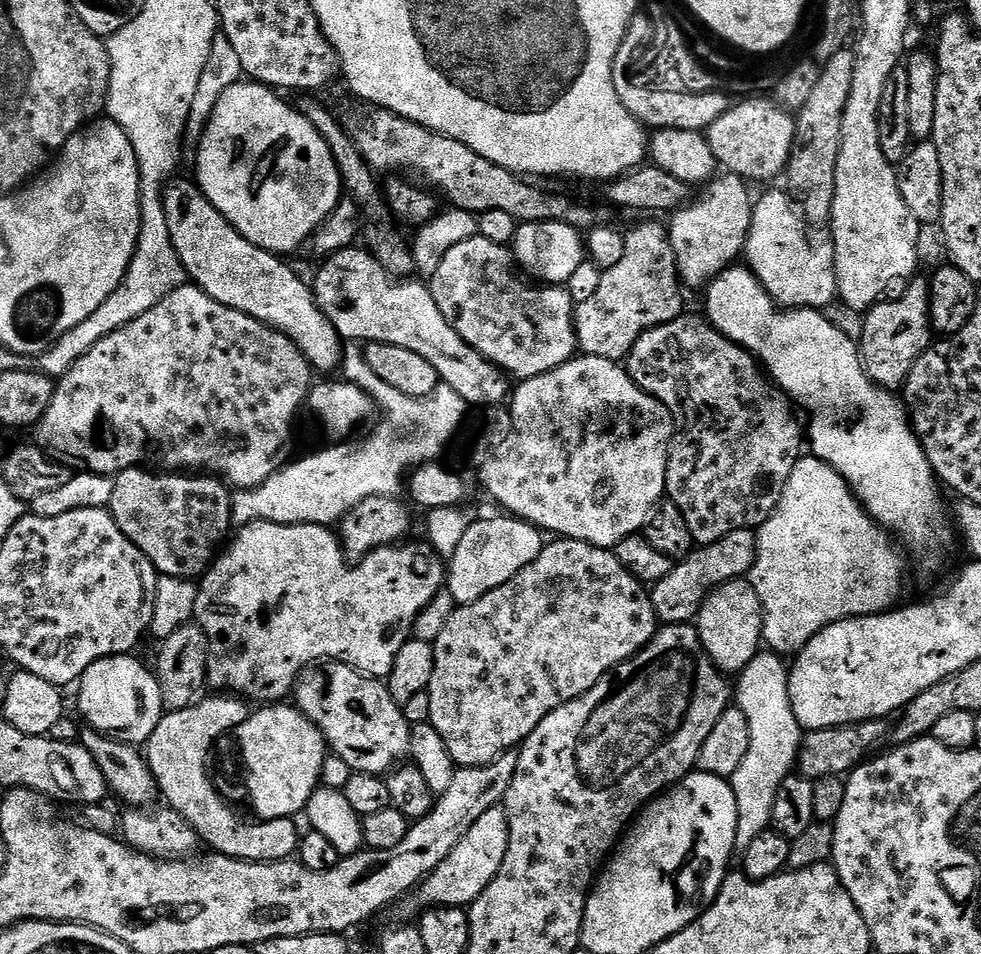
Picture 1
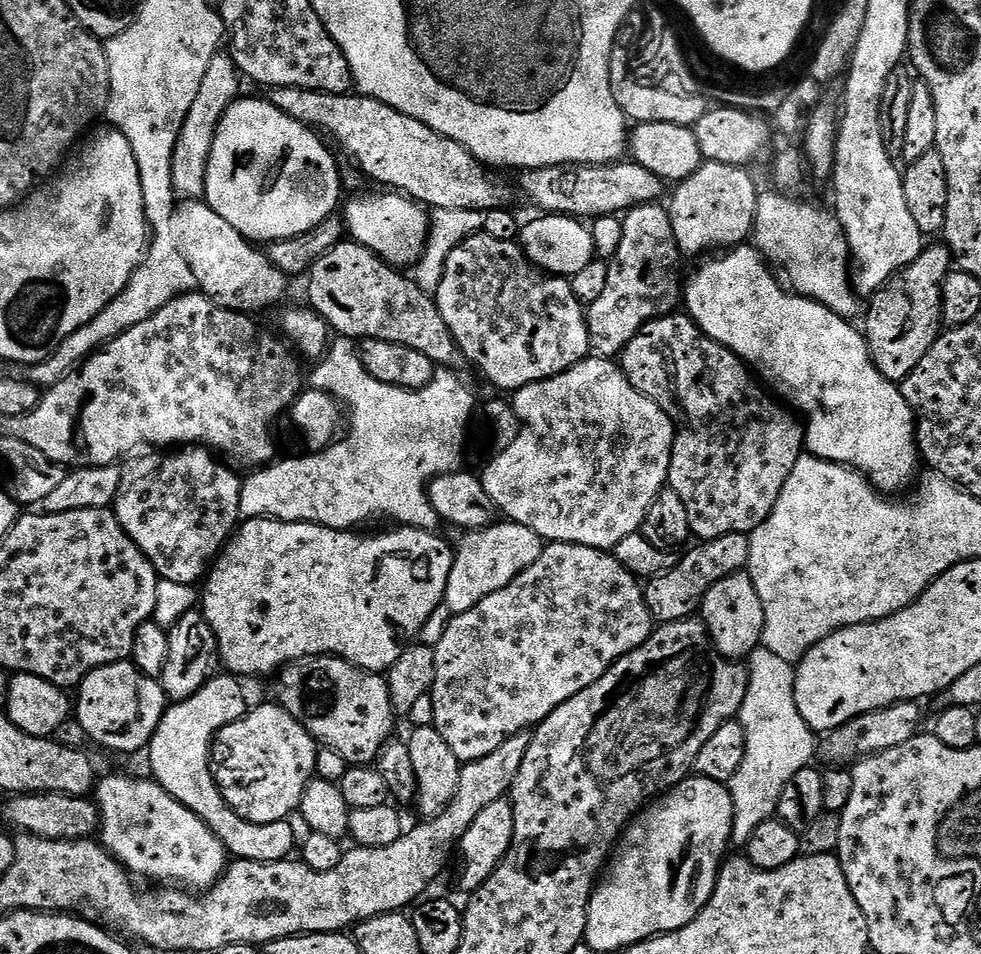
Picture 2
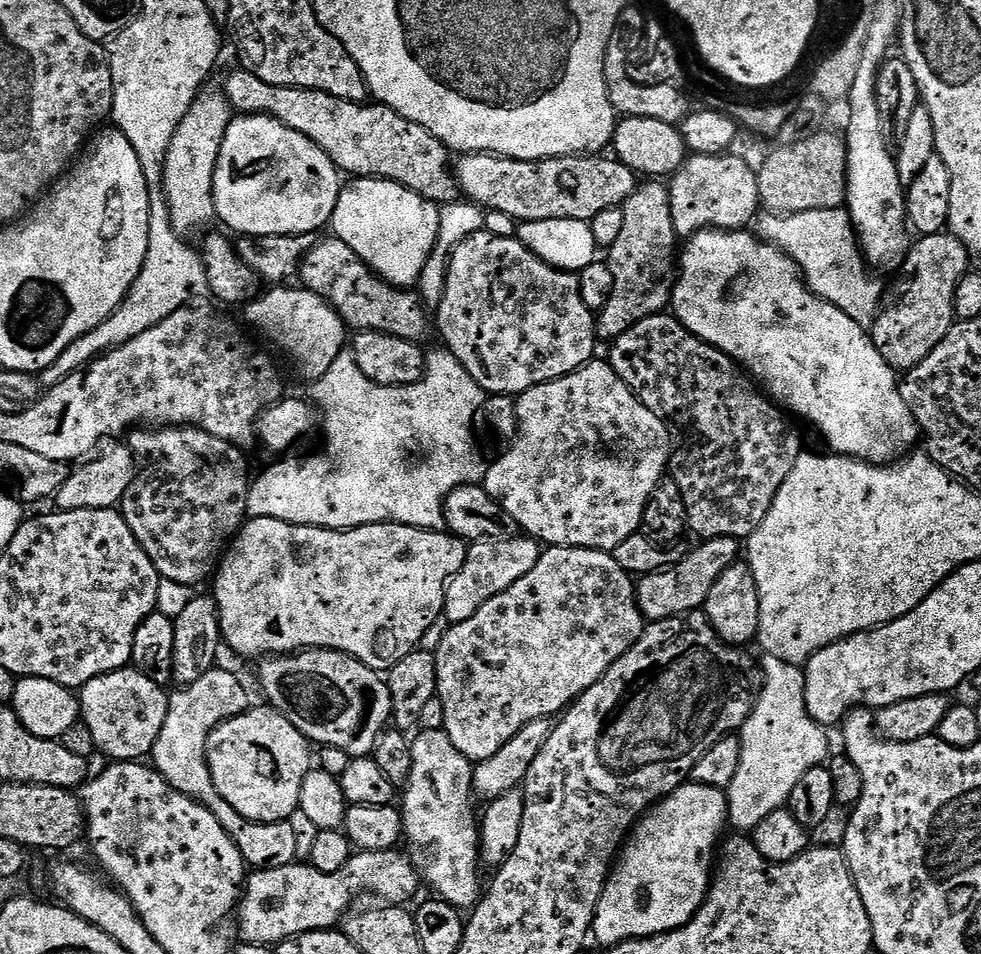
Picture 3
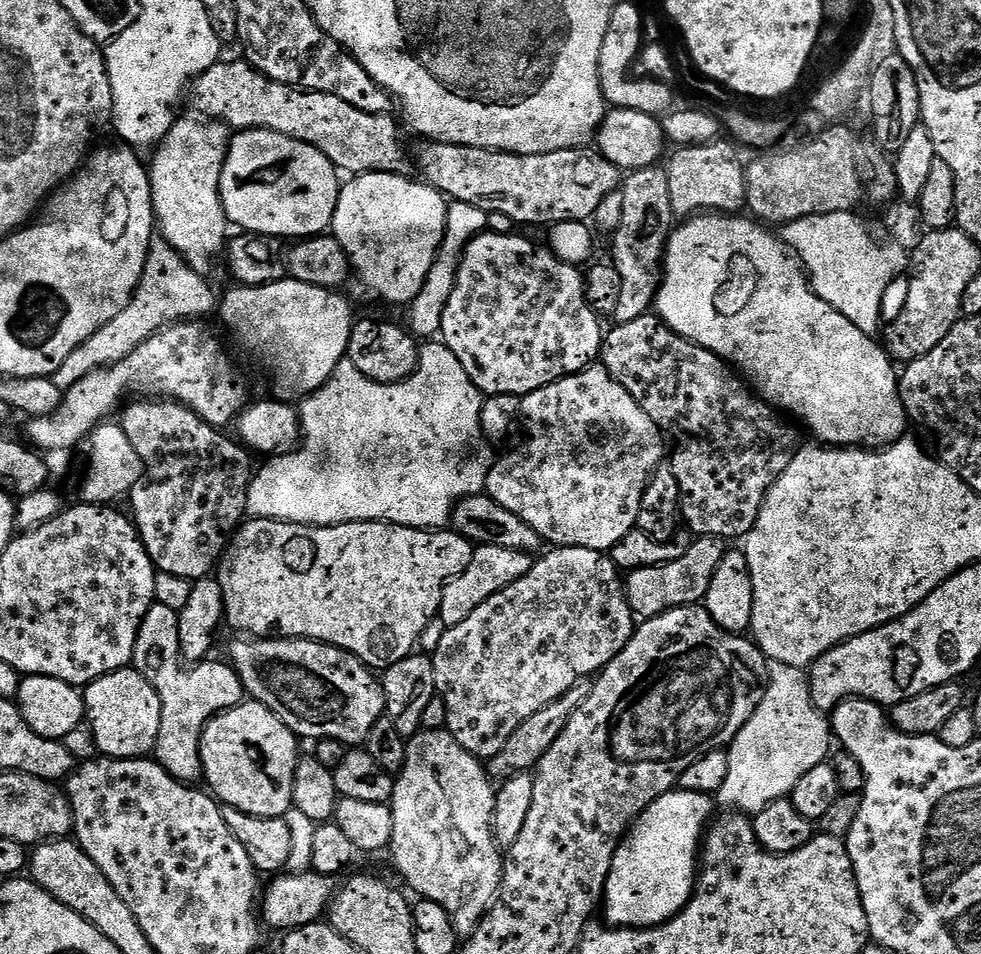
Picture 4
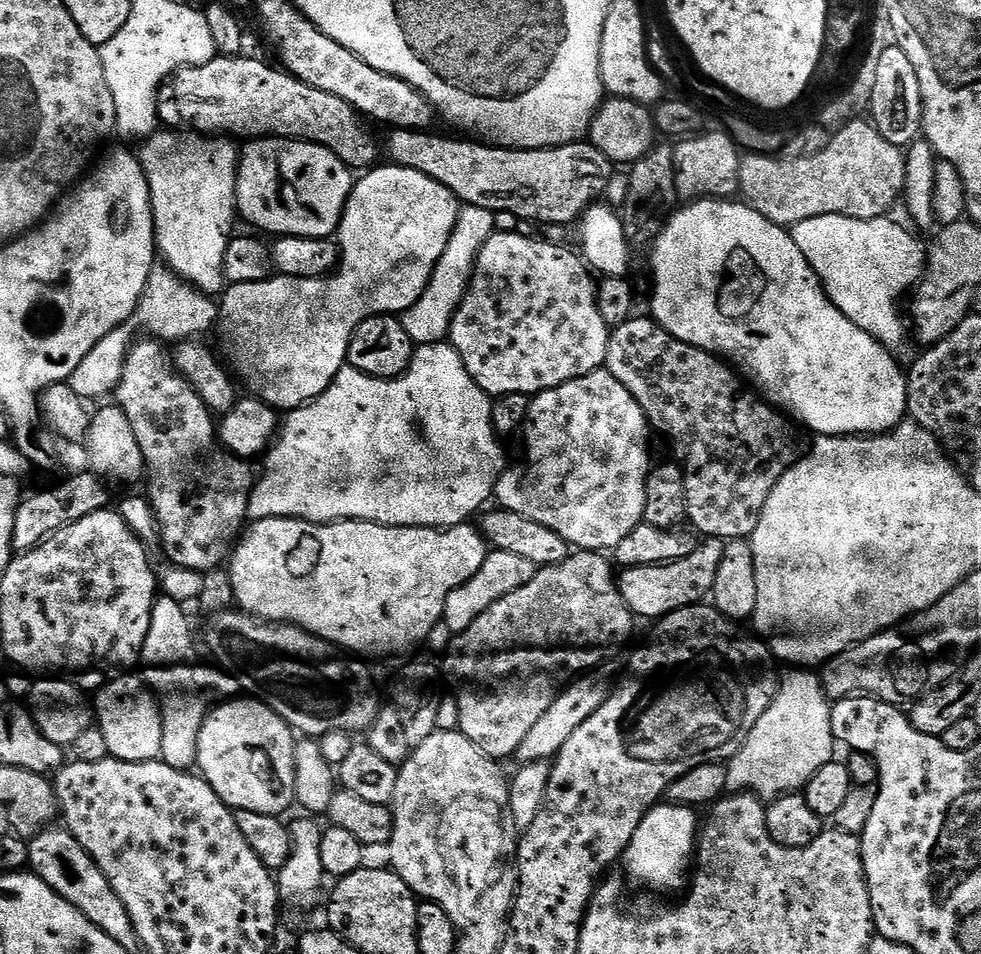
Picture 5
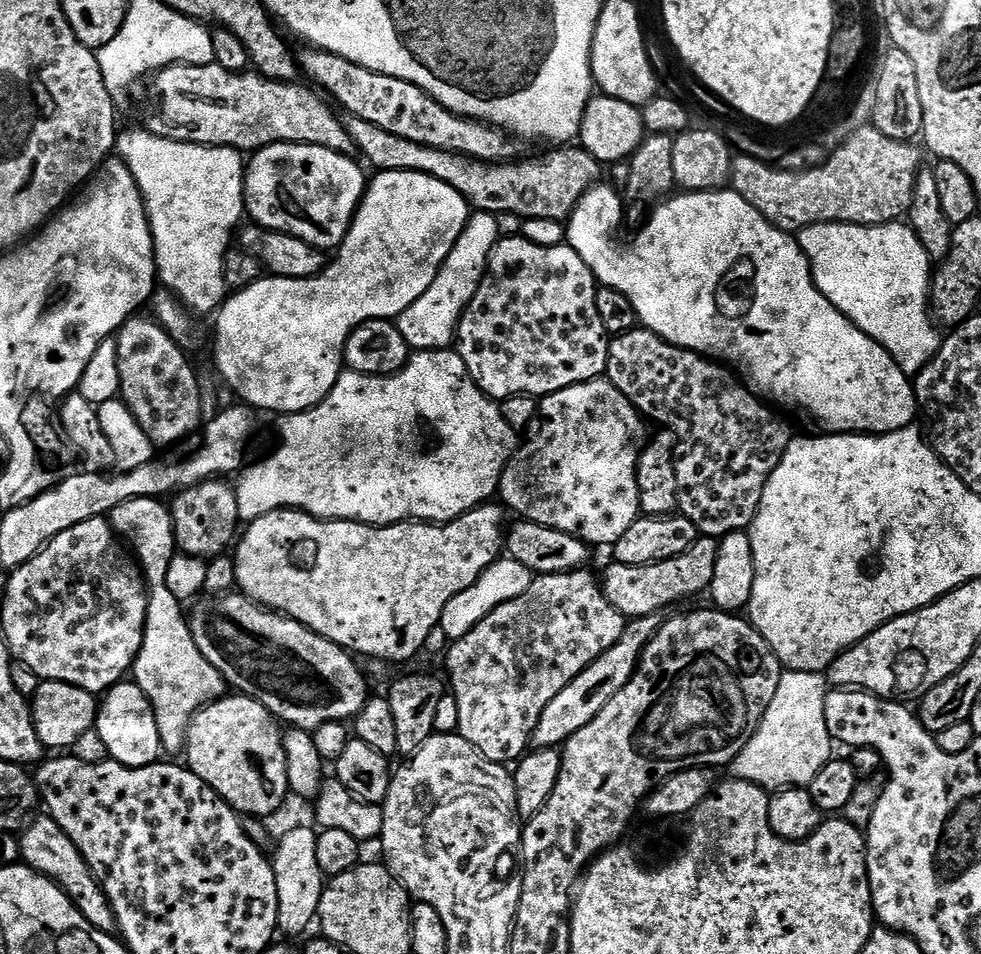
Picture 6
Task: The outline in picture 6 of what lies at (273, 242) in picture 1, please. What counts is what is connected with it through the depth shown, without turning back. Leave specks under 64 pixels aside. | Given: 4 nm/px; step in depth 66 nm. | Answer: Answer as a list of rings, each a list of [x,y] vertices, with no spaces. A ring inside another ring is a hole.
[[[271,144],[251,153],[244,173],[244,202],[247,215],[249,217],[253,216],[256,219],[253,221],[259,227],[270,228],[274,232],[285,232],[315,248],[321,250],[335,250],[339,248],[340,244],[346,238],[348,229],[352,227],[352,219],[356,216],[356,208],[360,204],[361,198],[364,197],[366,187],[366,175],[364,176],[363,170],[351,160],[352,158],[351,155],[342,152],[326,150],[322,146],[310,146],[309,144]]]

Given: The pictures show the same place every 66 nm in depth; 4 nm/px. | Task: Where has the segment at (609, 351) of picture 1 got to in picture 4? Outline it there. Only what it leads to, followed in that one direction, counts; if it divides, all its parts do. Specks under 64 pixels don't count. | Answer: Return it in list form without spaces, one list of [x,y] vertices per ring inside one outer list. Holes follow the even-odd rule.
[[[663,167],[639,168],[636,172],[628,172],[622,189],[622,220],[611,237],[610,256],[611,263],[618,270],[618,278],[622,278],[622,294],[618,294],[618,306],[614,313],[616,324],[625,324],[639,316],[649,315],[664,279],[662,261],[668,247],[668,238],[674,231],[670,182]]]

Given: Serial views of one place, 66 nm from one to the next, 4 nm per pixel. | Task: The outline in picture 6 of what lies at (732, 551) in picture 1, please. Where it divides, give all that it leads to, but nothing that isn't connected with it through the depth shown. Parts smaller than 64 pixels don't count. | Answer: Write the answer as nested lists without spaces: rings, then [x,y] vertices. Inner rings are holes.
[[[701,536],[678,558],[663,560],[646,566],[626,566],[609,563],[609,568],[602,576],[602,587],[610,606],[618,610],[625,618],[638,616],[655,616],[663,613],[663,608],[688,600],[699,592],[707,593],[712,587],[714,562],[718,562],[718,543],[711,536]]]

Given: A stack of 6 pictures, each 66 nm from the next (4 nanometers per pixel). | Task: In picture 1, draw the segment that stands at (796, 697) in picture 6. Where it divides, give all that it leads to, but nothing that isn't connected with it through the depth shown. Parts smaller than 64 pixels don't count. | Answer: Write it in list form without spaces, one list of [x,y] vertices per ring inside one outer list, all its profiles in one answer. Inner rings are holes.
[[[762,650],[753,658],[750,666],[746,666],[743,672],[739,673],[740,685],[737,683],[734,688],[738,707],[742,710],[742,714],[746,714],[752,734],[750,750],[746,754],[746,758],[742,760],[742,766],[738,766],[738,770],[730,778],[738,802],[740,832],[745,841],[754,839],[757,834],[765,831],[771,825],[774,798],[778,794],[778,786],[782,786],[784,779],[797,767],[802,745],[802,729],[790,702],[790,690],[788,689],[790,668],[787,663],[784,665],[780,660],[783,659],[777,653],[771,650]]]

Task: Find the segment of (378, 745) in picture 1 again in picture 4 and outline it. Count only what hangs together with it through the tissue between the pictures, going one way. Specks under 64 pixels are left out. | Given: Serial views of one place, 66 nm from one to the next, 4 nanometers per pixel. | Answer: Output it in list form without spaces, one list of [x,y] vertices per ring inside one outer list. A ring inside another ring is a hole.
[[[236,638],[236,641],[229,646],[228,652],[230,663],[235,668],[238,678],[242,682],[245,693],[251,699],[257,700],[259,704],[264,704],[271,710],[276,717],[282,721],[287,728],[295,732],[297,737],[303,738],[304,736],[309,742],[317,740],[336,740],[338,743],[345,746],[360,746],[367,741],[370,730],[380,721],[380,717],[385,715],[386,705],[384,702],[384,685],[379,679],[374,677],[373,669],[358,659],[354,654],[350,654],[346,650],[336,648],[332,644],[320,644],[316,640],[285,640],[283,638]]]

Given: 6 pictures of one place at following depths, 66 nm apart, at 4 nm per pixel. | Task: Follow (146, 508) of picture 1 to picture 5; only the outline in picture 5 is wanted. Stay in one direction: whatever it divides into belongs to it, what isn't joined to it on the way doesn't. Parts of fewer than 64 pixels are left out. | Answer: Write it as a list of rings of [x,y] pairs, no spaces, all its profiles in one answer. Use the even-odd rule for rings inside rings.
[[[140,338],[133,343],[122,366],[114,400],[126,414],[130,430],[134,430],[134,438],[138,438],[138,446],[142,446],[144,463],[150,473],[146,499],[156,516],[158,544],[168,555],[167,563],[190,572],[214,572],[229,559],[234,541],[241,535],[248,520],[248,498],[254,487],[254,472],[252,476],[245,461],[233,456],[218,443],[218,424],[213,413],[176,371],[169,349],[167,352],[164,348],[167,347],[155,338]]]

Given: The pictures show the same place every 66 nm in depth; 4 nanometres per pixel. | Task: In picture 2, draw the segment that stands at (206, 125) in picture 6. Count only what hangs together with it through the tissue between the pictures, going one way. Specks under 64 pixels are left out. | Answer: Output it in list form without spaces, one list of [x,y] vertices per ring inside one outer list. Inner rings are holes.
[[[274,88],[271,89],[270,99],[275,108],[282,110],[290,118],[308,125],[313,130],[319,130],[325,137],[333,136],[353,156],[356,168],[363,172],[373,185],[385,184],[385,189],[395,190],[408,199],[424,205],[425,209],[441,208],[444,212],[483,214],[495,208],[508,208],[511,205],[511,190],[502,181],[491,176],[488,173],[491,171],[477,160],[474,154],[470,154],[466,146],[454,142],[454,138],[438,134],[438,130],[430,130],[430,126],[418,122],[418,118],[410,118],[386,106],[386,102],[378,102],[363,94],[339,96],[305,88]]]

